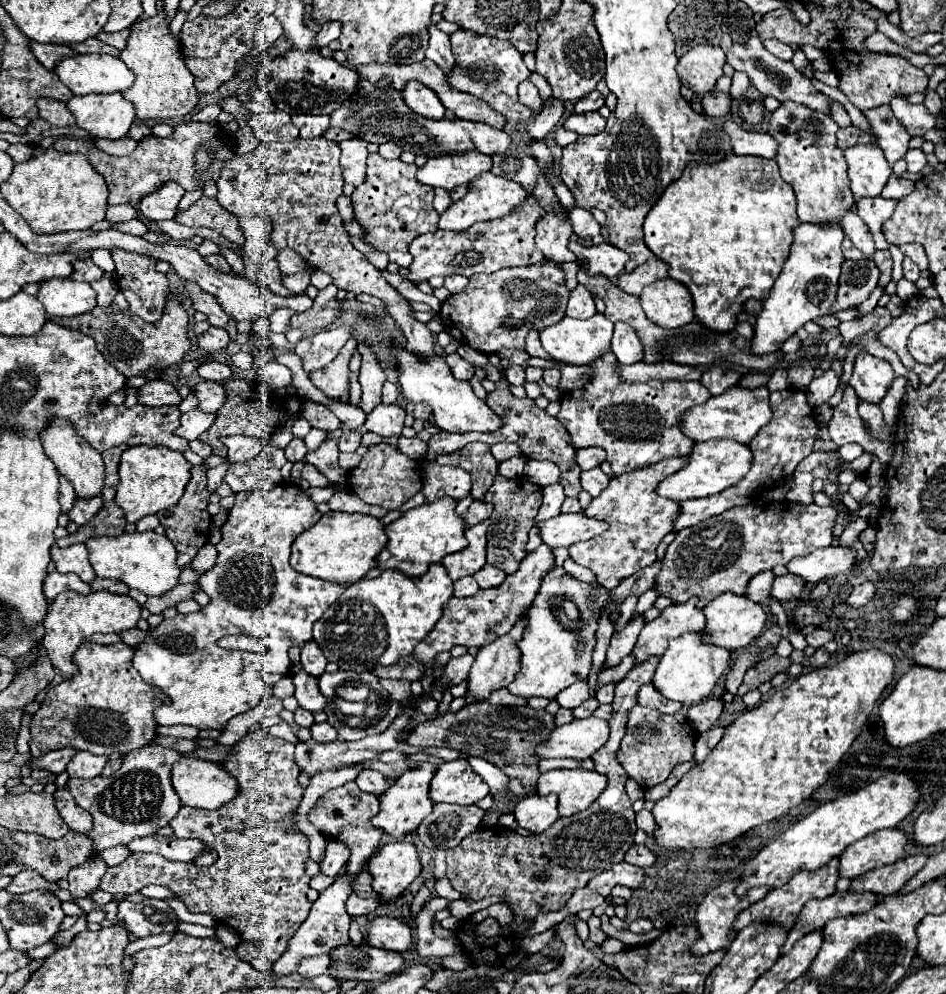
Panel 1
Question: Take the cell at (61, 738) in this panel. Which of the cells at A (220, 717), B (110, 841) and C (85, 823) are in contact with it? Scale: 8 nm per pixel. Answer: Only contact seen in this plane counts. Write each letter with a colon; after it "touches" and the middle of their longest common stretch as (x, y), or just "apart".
A: touches (152, 686)
B: touches (137, 748)
C: apart

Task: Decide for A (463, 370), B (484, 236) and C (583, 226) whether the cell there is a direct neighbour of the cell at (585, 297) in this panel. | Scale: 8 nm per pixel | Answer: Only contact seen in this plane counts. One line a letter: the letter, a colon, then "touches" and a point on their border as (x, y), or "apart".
A: apart
B: apart
C: apart

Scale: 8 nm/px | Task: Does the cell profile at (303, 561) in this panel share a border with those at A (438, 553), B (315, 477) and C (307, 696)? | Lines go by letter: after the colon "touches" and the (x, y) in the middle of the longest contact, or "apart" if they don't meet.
A: touches (384, 545)
B: apart
C: apart

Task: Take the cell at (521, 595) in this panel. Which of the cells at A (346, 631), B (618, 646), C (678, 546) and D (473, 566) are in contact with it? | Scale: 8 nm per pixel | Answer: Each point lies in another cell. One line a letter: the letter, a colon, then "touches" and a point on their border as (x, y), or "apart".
A: touches (434, 625)
B: apart
C: apart
D: apart

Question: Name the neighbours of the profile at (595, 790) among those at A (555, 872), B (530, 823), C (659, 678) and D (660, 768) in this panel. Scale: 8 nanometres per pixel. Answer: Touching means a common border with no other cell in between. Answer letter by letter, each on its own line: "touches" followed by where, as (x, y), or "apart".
A: touches (595, 800)
B: touches (556, 796)
C: apart
D: apart

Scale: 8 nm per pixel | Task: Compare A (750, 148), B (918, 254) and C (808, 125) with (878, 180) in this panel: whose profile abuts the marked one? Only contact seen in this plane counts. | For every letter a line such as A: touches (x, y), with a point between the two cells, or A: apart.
A: apart
B: apart
C: touches (848, 176)

